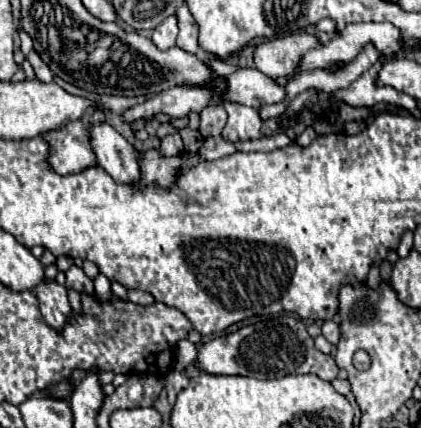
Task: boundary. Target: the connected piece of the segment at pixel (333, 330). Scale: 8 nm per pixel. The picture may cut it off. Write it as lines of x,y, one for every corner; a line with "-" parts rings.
323,321
321,329
323,329
323,337
325,337
329,343
337,345
337,341
339,341
339,325
337,325
335,321

